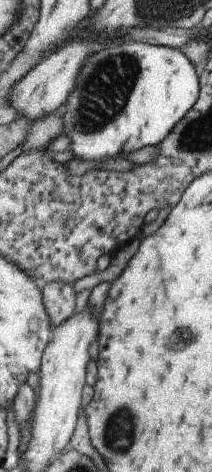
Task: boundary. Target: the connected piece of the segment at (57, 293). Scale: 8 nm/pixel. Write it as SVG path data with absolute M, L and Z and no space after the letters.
M52 282L51 284L46 284L42 286L42 291L44 295L44 301L46 303L46 309L48 309L49 318L53 321L53 327L61 326L64 322L67 322L74 313L76 313L76 296L80 296L82 294L76 294L74 291L74 287L72 284L65 284L62 282Z

